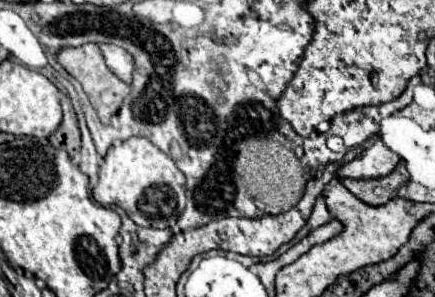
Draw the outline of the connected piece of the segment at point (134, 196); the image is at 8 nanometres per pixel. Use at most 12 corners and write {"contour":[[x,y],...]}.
{"contour":[[132,136],[110,146],[92,196],[138,226],[172,228],[186,178]]}

